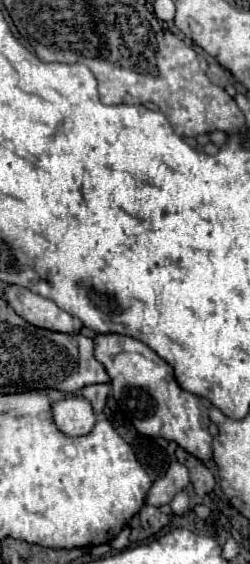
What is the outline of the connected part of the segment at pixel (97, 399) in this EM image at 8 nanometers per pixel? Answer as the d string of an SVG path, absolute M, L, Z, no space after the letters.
M90 384L90 386L84 386L80 392L86 400L90 400L90 404L94 406L94 412L102 414L102 408L106 404L106 396L110 392L110 384Z

